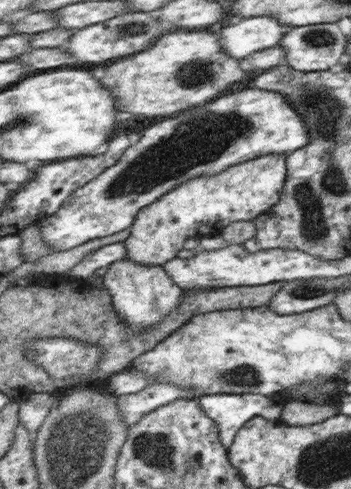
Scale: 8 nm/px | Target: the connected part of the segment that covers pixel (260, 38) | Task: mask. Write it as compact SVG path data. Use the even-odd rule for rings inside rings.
M249 17L238 21L241 23L219 31L224 51L237 60L279 46L293 28L276 17Z

